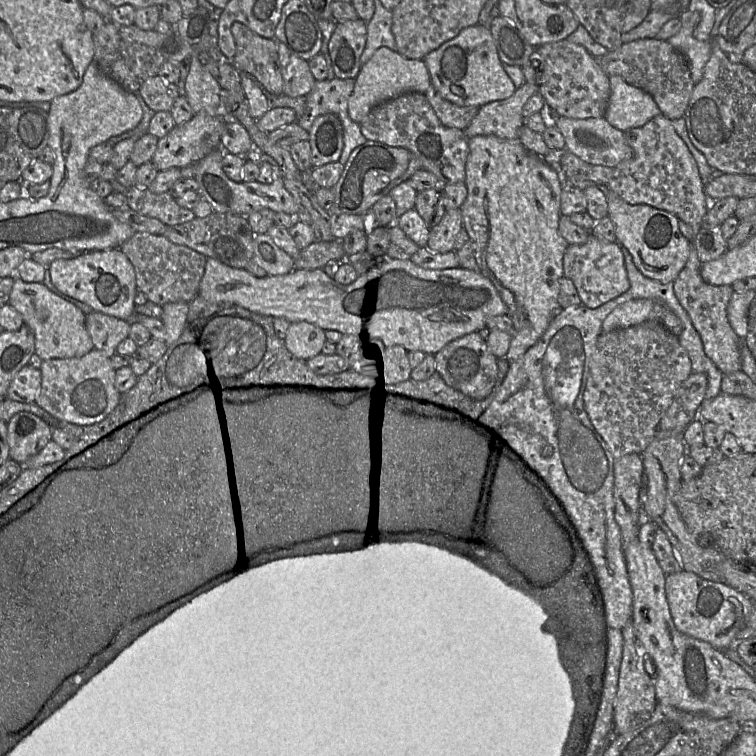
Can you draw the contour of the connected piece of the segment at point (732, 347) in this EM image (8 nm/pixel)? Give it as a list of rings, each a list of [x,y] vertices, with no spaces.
[[[691,242],[687,263],[673,282],[674,293],[700,334],[706,355],[723,374],[739,371],[741,370],[741,338],[731,327],[727,316],[727,306],[734,290],[731,285],[716,286],[704,281],[701,276],[701,267],[702,262],[699,259],[694,242]]]

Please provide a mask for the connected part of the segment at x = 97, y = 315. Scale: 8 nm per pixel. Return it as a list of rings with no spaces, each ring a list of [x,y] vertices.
[[[95,311],[86,315],[85,326],[94,348],[109,358],[117,354],[117,346],[130,333],[130,322]]]

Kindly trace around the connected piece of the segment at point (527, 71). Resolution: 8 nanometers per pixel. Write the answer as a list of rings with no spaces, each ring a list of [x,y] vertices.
[[[567,39],[535,48],[522,66],[526,83],[534,84],[548,105],[559,116],[571,119],[603,118],[610,97],[610,81],[597,59],[583,46]]]

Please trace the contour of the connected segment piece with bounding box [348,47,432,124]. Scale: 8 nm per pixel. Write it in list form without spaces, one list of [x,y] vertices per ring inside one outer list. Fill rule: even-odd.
[[[380,47],[370,60],[362,65],[355,78],[353,92],[348,99],[349,117],[360,124],[378,104],[404,93],[417,92],[424,94],[431,85],[429,71],[423,60],[408,59],[397,51],[394,52],[387,47]]]

